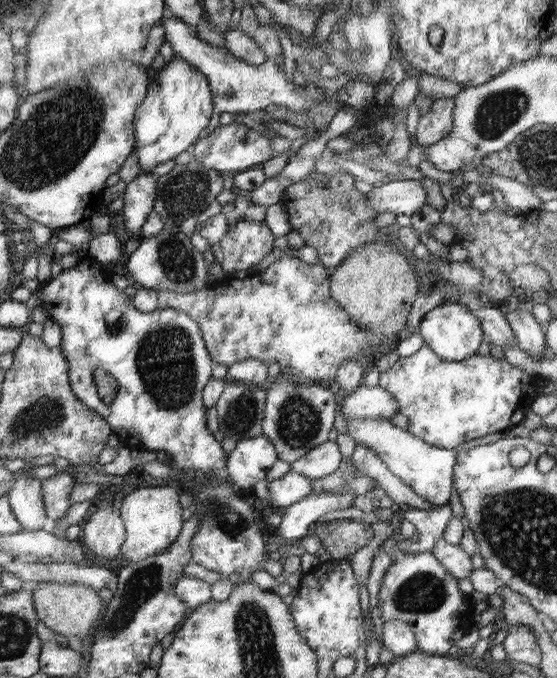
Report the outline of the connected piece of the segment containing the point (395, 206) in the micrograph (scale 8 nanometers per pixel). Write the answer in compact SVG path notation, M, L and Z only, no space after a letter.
M418 180L386 181L368 195L370 206L378 213L394 212L412 216L424 203L427 192Z

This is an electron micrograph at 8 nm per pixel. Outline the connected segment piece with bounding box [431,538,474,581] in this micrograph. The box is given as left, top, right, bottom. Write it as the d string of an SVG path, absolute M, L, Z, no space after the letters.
M442 538L434 544L431 551L454 578L460 581L468 580L474 566L472 565L471 556L468 556L459 544L448 544Z

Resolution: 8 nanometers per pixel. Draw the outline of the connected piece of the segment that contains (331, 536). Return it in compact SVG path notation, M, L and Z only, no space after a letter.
M335 519L325 525L315 526L314 534L320 538L328 559L346 559L372 540L370 525L353 519Z

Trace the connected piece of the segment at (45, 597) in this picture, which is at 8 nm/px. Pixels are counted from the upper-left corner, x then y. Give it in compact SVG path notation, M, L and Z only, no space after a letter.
M44 582L33 584L31 593L42 624L67 639L78 636L87 641L90 638L90 628L94 626L104 608L104 600L98 596L98 591L84 585Z

